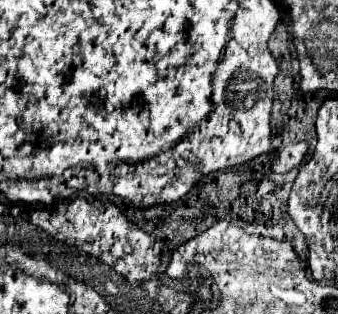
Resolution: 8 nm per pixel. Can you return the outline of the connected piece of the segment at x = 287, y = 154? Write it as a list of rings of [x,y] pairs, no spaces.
[[[307,143],[287,145],[285,149],[279,151],[277,159],[271,163],[271,171],[275,171],[275,173],[287,173],[287,171],[291,171],[293,167],[301,165],[305,153],[307,153]]]

